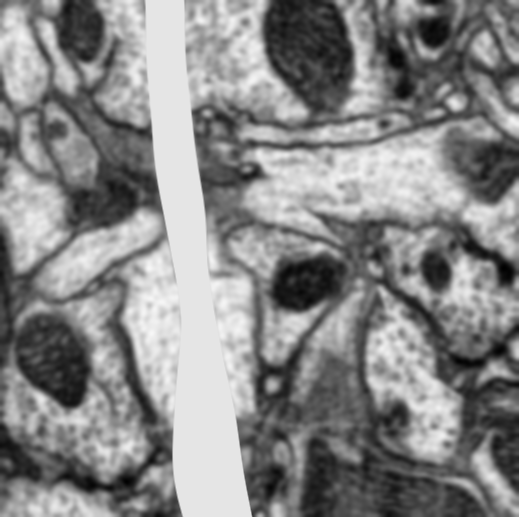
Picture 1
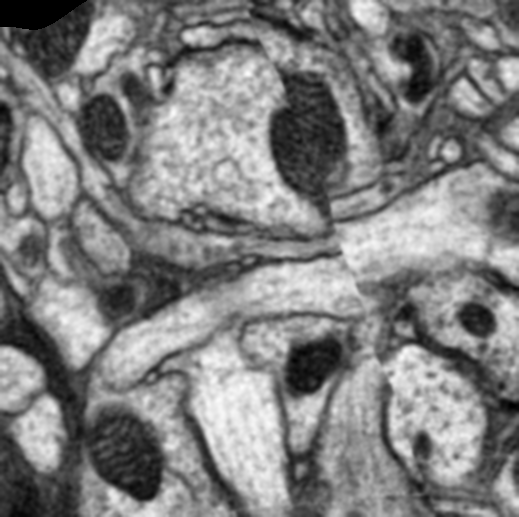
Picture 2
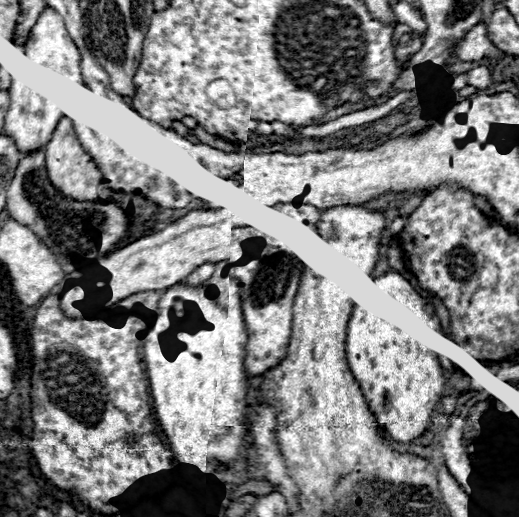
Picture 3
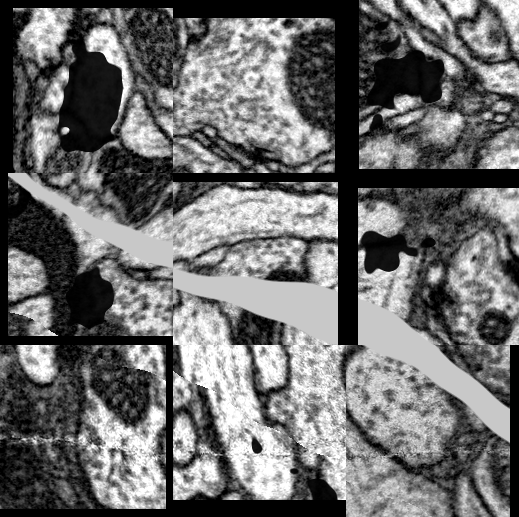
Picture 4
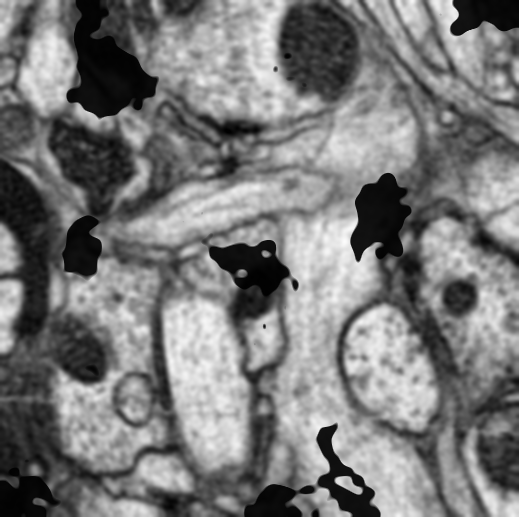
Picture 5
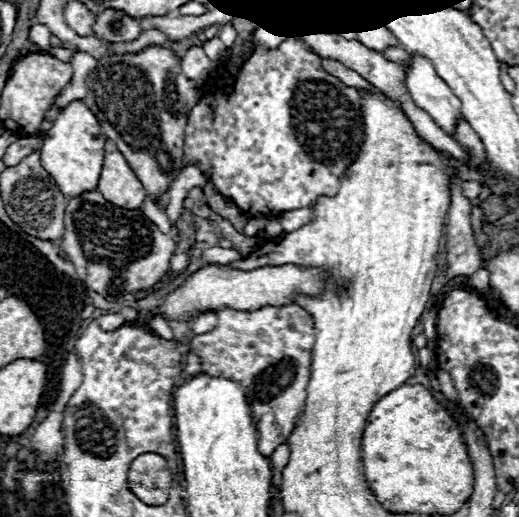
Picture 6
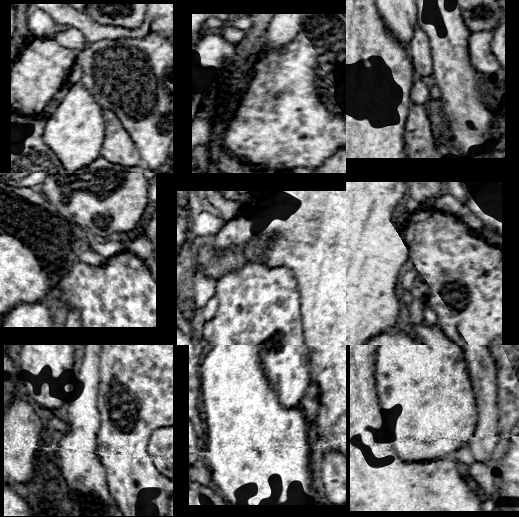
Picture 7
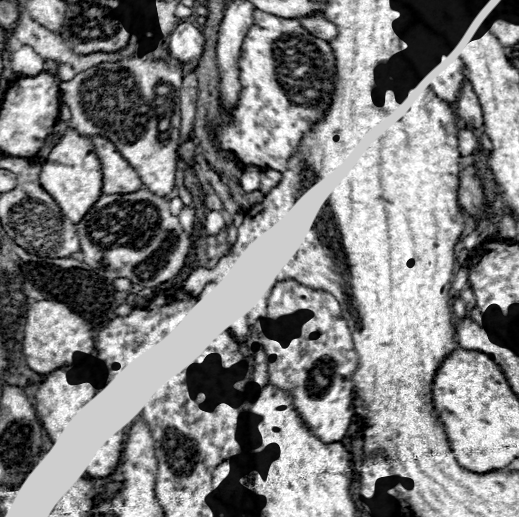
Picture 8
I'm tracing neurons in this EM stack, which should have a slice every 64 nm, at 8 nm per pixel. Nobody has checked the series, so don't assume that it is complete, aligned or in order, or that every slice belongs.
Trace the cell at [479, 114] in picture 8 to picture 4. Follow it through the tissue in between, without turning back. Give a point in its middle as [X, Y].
[486, 37]

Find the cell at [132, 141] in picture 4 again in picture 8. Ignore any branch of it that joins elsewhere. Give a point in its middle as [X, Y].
[119, 179]

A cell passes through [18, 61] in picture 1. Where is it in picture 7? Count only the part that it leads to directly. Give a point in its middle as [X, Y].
[75, 129]

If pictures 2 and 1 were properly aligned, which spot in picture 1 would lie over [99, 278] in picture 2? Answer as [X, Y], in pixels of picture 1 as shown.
[69, 179]

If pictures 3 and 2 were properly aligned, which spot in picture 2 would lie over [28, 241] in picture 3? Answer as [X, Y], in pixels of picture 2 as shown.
[76, 302]

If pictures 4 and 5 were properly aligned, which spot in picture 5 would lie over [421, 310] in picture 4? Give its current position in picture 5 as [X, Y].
[384, 282]

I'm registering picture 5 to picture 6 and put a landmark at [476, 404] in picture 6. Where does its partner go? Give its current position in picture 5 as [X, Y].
[449, 325]

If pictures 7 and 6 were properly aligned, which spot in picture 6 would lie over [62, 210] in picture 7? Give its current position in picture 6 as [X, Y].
[81, 275]

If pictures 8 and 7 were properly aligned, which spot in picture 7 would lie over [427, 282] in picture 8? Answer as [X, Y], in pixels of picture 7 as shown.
[378, 262]

